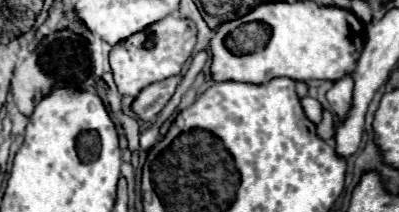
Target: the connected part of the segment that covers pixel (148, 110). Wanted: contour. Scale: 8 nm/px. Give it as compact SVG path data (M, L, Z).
M181 74L177 76L169 76L161 82L155 82L151 86L147 86L133 102L133 112L141 118L141 120L153 120L161 108L167 104L167 100L173 96L175 86L181 82Z

